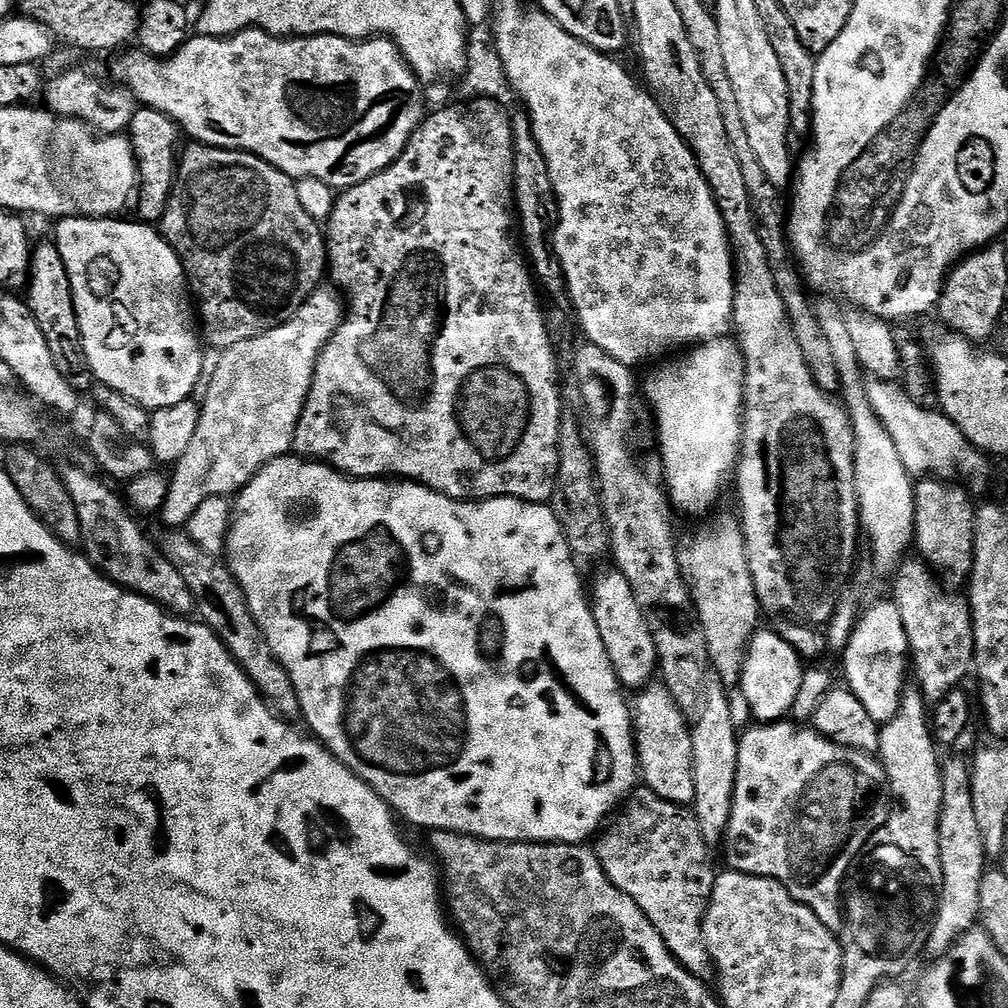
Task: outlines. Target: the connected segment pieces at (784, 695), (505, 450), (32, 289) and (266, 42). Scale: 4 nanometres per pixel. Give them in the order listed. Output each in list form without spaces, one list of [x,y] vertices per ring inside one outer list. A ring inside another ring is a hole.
[[[776,630],[757,631],[746,649],[743,674],[746,683],[742,688],[743,696],[752,707],[752,716],[760,722],[783,721],[789,715],[795,695],[798,694],[804,671],[799,653],[784,641]]]
[[[468,374],[460,380],[458,388],[456,388],[456,394],[454,394],[454,402],[456,402],[456,396],[460,396],[458,404],[460,408],[458,410],[466,410],[466,412],[458,412],[458,418],[464,418],[464,420],[454,420],[460,436],[464,438],[464,442],[468,442],[468,446],[488,464],[488,466],[506,466],[510,464],[510,460],[516,456],[516,452],[522,448],[522,442],[528,434],[528,430],[532,428],[532,420],[534,420],[534,396],[532,396],[532,390],[526,382],[526,378],[520,378],[524,380],[526,388],[514,388],[514,386],[520,386],[520,380],[518,380],[518,374],[512,374],[508,378],[508,384],[512,382],[512,388],[498,388],[496,392],[488,386],[482,392],[472,394],[470,390],[466,388],[474,388],[476,384],[468,384],[466,382]]]
[[[37,243],[32,250],[32,261],[28,267],[26,281],[26,303],[32,312],[34,322],[38,322],[50,354],[54,354],[54,362],[58,366],[62,378],[70,382],[75,392],[91,393],[94,388],[92,369],[88,367],[86,350],[82,342],[82,330],[78,326],[78,314],[74,310],[74,294],[70,290],[70,278],[66,274],[66,262],[62,262],[62,254],[58,254],[55,243]]]
[[[247,28],[234,36],[225,38],[220,36],[193,35],[187,39],[180,49],[167,58],[157,58],[143,50],[135,50],[129,56],[124,56],[117,66],[120,75],[119,83],[143,107],[153,108],[166,114],[185,133],[192,135],[193,141],[209,144],[215,148],[233,148],[239,152],[249,152],[282,170],[287,176],[299,182],[301,180],[317,180],[326,182],[334,190],[354,188],[359,184],[374,178],[379,172],[386,171],[406,150],[408,143],[421,124],[426,119],[424,112],[425,85],[418,79],[412,67],[404,61],[400,49],[387,38],[373,38],[370,40],[347,40],[341,36],[302,36],[299,38],[281,38],[271,36],[260,28]]]

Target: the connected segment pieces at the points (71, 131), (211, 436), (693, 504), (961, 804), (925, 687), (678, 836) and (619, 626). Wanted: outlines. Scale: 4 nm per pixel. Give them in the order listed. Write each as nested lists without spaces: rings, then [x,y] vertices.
[[[80,120],[64,124],[52,136],[52,176],[76,200],[76,208],[84,208],[84,212],[97,218],[123,217],[127,213],[124,211],[137,203],[142,188],[140,165],[127,135],[97,134]]]
[[[321,286],[292,320],[219,353],[220,361],[200,404],[198,430],[170,476],[173,485],[182,483],[184,476],[188,479],[189,513],[211,496],[235,497],[270,461],[293,451],[316,364],[345,315],[341,293],[335,287]]]
[[[721,338],[693,347],[687,354],[656,366],[661,368],[654,369],[642,380],[643,399],[645,396],[652,403],[652,412],[656,415],[656,440],[660,443],[660,460],[664,463],[662,483],[677,513],[700,516],[710,511],[724,483],[727,480],[729,483],[736,471],[744,431],[744,354],[739,343],[730,341]]]
[[[943,761],[942,806],[940,807],[940,857],[942,858],[942,886],[936,915],[929,929],[927,951],[931,955],[943,955],[979,921],[982,878],[986,871],[986,857],[982,846],[982,834],[974,815],[972,797],[972,769],[969,761]]]
[[[919,558],[905,559],[894,572],[896,581],[892,584],[891,599],[898,606],[898,614],[902,614],[902,626],[906,630],[908,651],[910,653],[910,668],[916,672],[915,687],[924,695],[925,701],[934,706],[950,690],[961,687],[968,672],[973,671],[976,662],[976,647],[974,646],[974,626],[972,625],[972,607],[968,605],[963,595],[953,594],[945,590],[936,573]]]
[[[647,786],[637,787],[625,801],[624,809],[615,817],[616,822],[597,839],[594,851],[607,877],[622,890],[650,918],[654,930],[666,942],[670,954],[694,978],[705,982],[716,976],[716,966],[704,937],[704,919],[712,900],[717,873],[712,864],[710,845],[702,838],[701,826],[695,813],[685,805],[665,801]]]
[[[615,566],[609,568],[609,572],[602,573],[596,580],[596,586],[593,590],[591,587],[590,590],[590,603],[594,614],[594,622],[602,634],[602,642],[606,646],[606,654],[614,666],[616,676],[619,678],[621,685],[628,690],[631,690],[631,688],[643,690],[653,683],[654,677],[657,675],[660,663],[658,650],[654,646],[654,638],[652,637],[650,626],[642,614],[642,606],[638,606],[638,598],[634,598],[634,590],[630,586],[630,582],[626,582],[626,578],[621,574],[619,568]]]

